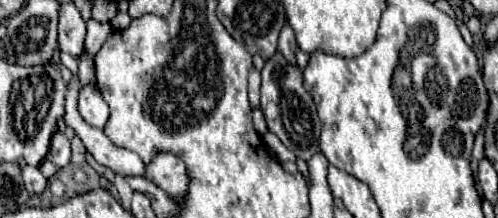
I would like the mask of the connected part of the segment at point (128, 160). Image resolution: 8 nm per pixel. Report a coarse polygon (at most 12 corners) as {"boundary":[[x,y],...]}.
{"boundary":[[71,78],[65,124],[93,158],[121,176],[145,176],[145,162],[115,146],[77,110],[79,80]]}

